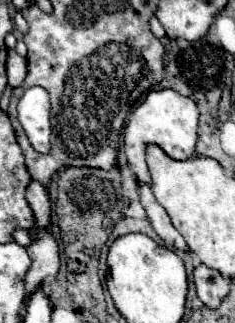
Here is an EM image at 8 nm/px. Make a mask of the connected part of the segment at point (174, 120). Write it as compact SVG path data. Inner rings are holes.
M159 90L159 92L149 92L145 102L133 110L133 114L127 120L125 132L123 132L123 144L125 144L125 156L127 164L137 178L137 182L149 184L149 170L145 164L145 148L147 144L157 144L161 150L175 160L187 160L195 154L195 142L197 142L197 104L187 98L177 94L175 90Z

